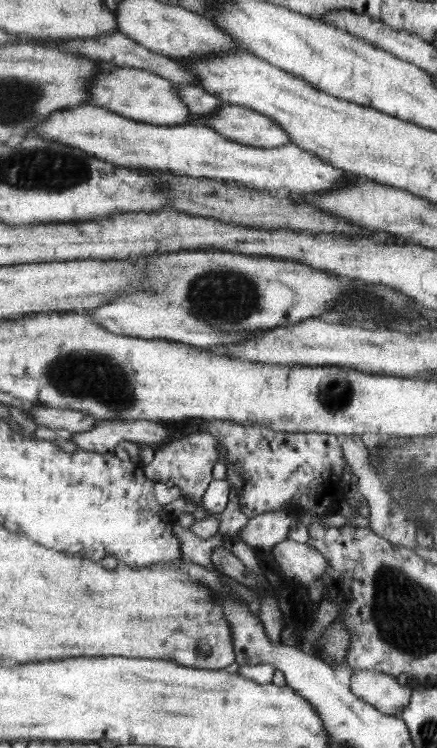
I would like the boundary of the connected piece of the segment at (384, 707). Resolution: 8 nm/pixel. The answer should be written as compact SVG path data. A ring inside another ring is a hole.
M356 670L351 675L352 691L389 716L399 717L413 695L411 686L400 685L397 677L375 670Z

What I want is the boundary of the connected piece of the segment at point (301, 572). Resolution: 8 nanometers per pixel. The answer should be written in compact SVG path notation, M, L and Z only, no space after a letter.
M289 538L273 546L268 555L280 566L286 577L306 587L312 586L329 570L328 557L309 544Z

